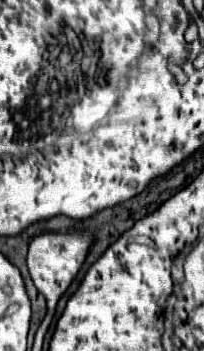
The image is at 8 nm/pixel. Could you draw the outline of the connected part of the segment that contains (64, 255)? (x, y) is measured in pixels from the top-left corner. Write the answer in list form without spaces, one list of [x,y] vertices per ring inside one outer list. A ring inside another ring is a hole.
[[[53,231],[41,233],[29,243],[27,269],[29,269],[33,285],[37,287],[39,293],[45,295],[49,307],[57,305],[59,297],[67,291],[67,287],[75,279],[77,271],[81,269],[85,257],[87,257],[87,251],[89,251],[91,243],[93,243],[91,233],[77,233],[75,235],[75,233],[53,233]]]

